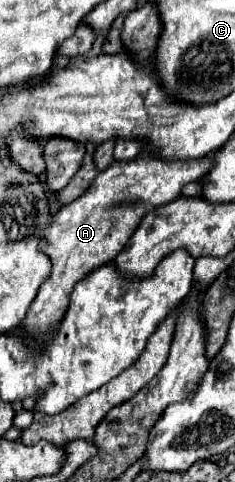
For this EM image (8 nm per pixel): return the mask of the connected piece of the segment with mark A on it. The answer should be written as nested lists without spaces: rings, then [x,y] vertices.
[[[139,153],[133,161],[115,161],[111,167],[101,171],[87,193],[57,211],[53,223],[45,229],[41,249],[51,257],[53,271],[41,285],[39,295],[21,325],[23,331],[41,339],[53,331],[53,325],[67,309],[69,293],[75,283],[109,263],[125,247],[147,211],[177,199],[187,183],[201,179],[213,165],[213,155],[205,155],[205,159],[189,159],[187,163],[159,163],[159,159],[147,159],[147,155]]]

